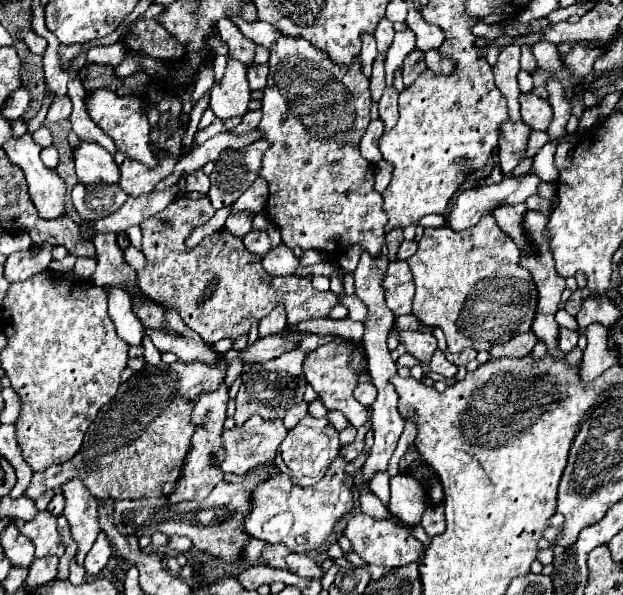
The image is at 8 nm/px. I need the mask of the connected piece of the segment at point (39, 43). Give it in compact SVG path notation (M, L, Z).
M21 31L21 33L19 33L19 37L27 43L27 47L29 47L29 51L31 51L31 53L35 53L35 55L43 57L43 53L45 53L45 49L47 49L47 41L45 41L43 37L35 35L33 31Z

